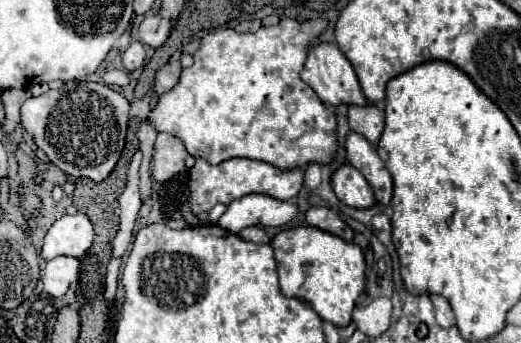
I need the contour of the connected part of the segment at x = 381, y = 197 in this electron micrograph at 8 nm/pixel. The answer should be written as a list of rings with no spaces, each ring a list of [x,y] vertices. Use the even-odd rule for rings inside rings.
[[[350,132],[346,136],[346,158],[368,180],[376,202],[380,206],[388,206],[392,200],[392,176],[380,160],[376,148],[362,134]]]

